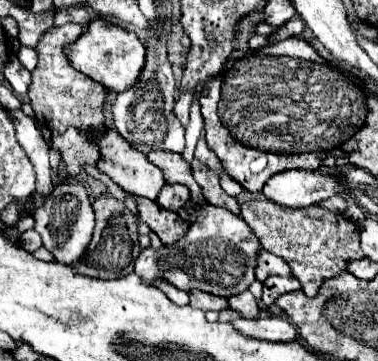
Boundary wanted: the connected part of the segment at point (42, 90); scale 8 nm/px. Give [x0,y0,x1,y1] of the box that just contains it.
[27,23,107,175]

